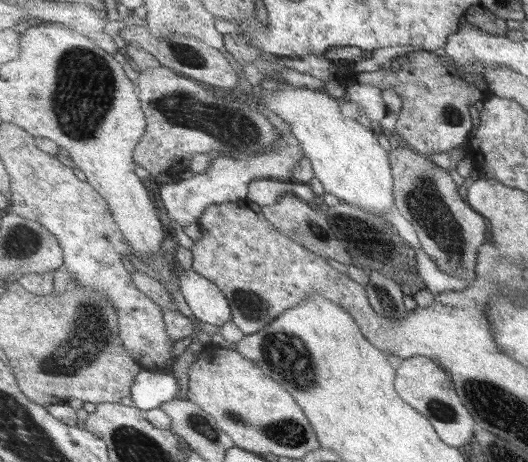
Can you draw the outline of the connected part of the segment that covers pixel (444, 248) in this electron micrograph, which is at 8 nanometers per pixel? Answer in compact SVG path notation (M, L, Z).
M398 147L390 153L395 177L395 205L416 231L419 243L437 267L448 275L470 281L476 274L479 247L489 237L488 221L466 203L448 170L434 165L411 147Z

